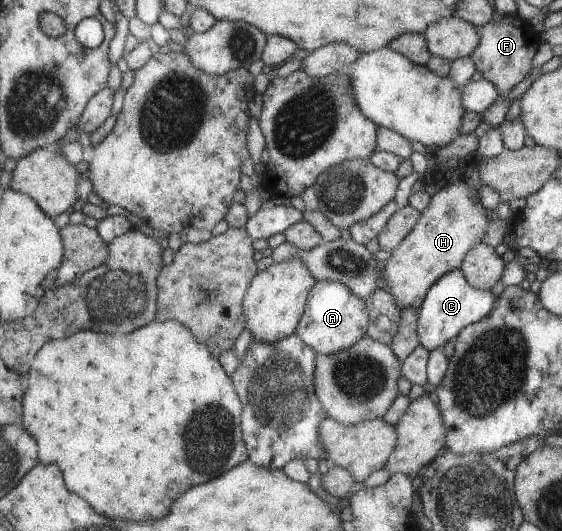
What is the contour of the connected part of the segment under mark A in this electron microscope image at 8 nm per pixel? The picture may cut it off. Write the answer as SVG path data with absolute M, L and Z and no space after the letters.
M317 280L310 290L306 307L295 326L294 332L313 351L319 354L335 354L354 345L363 338L368 326L368 313L364 301L345 284L335 280Z

